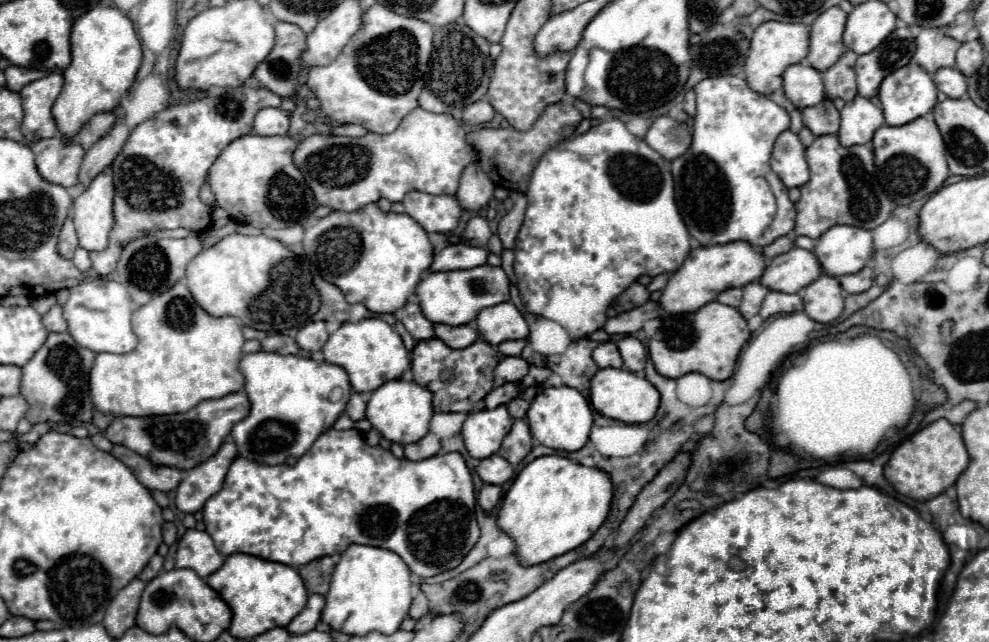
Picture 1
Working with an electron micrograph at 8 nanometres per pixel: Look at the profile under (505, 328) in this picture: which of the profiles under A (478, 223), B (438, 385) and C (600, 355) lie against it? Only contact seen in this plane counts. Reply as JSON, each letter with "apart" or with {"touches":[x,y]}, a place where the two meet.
{"A":"apart","B":{"touches":[487,342]},"C":"apart"}

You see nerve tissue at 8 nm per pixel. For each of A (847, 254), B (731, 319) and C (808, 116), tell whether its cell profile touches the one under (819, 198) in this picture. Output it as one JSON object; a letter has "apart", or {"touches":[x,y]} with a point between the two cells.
{"A":{"touches":[845,225]},"B":"apart","C":{"touches":[826,134]}}

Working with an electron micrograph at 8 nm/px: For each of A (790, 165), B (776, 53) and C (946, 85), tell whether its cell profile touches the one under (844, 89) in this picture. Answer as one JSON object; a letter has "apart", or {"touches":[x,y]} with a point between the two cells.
{"A":"apart","B":"apart","C":"apart"}

